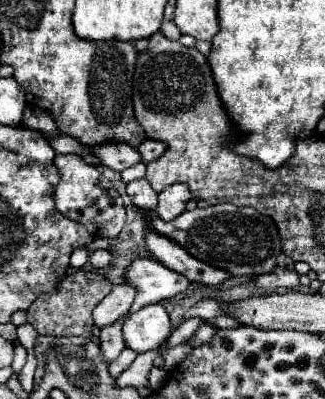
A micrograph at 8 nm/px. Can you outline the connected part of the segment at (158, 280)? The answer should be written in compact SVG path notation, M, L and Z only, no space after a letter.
M151 257L133 259L125 271L125 281L137 289L131 311L175 297L187 291L191 285L183 275L177 275L175 271L167 269L157 259Z

